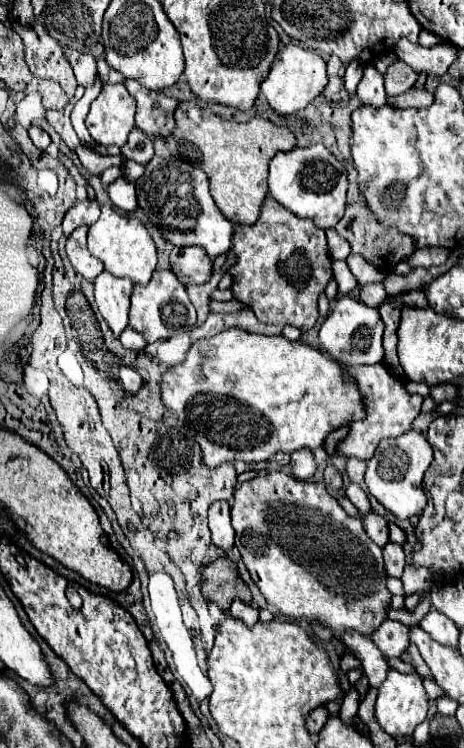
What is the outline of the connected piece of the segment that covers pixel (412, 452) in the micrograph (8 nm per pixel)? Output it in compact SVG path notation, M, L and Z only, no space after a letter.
M408 430L398 438L388 438L378 444L378 450L368 460L366 486L368 492L394 516L414 518L420 516L428 504L426 492L422 488L422 476L432 462L432 446L426 436L416 430Z

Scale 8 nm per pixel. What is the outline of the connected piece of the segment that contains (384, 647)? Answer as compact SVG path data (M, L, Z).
M386 620L372 640L384 656L400 656L410 646L410 628L402 622Z

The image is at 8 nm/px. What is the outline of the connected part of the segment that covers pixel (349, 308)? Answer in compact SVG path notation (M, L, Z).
M338 296L332 304L330 314L320 326L320 342L324 350L344 366L362 366L362 364L378 364L384 360L382 348L382 334L384 322L376 308L366 306L360 300L350 296Z

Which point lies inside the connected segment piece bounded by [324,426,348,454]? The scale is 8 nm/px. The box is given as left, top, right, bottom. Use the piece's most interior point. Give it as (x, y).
(337, 436)

